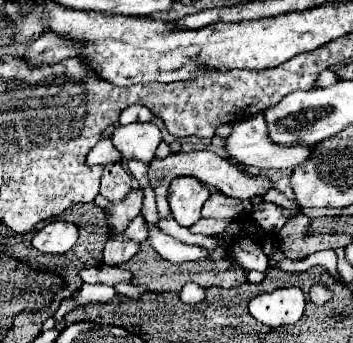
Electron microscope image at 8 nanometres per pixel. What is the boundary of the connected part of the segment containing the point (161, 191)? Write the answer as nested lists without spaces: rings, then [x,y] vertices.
[[[201,150],[201,152],[177,152],[177,154],[169,154],[163,160],[153,158],[149,162],[147,176],[149,176],[149,182],[151,182],[151,186],[155,190],[155,196],[157,196],[159,220],[165,220],[167,216],[171,216],[169,206],[167,206],[167,188],[169,188],[169,184],[171,184],[173,178],[183,176],[183,174],[195,174],[195,178],[199,178],[201,182],[209,182],[213,188],[217,188],[225,196],[233,196],[233,198],[241,198],[241,200],[247,200],[251,196],[261,196],[265,190],[271,188],[271,182],[267,178],[263,178],[263,176],[251,176],[251,174],[241,174],[225,158],[219,158],[217,154],[213,154],[209,150]]]

